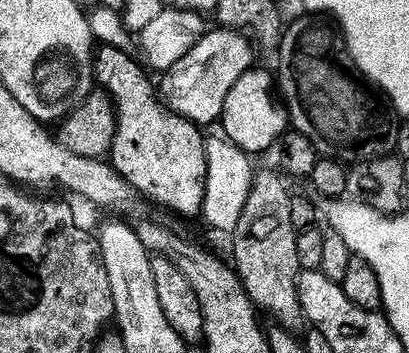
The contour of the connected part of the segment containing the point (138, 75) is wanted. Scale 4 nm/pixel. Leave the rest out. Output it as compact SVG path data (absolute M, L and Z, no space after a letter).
M100 45L94 51L94 79L112 99L116 109L116 132L110 152L112 168L131 185L133 192L153 199L162 207L169 207L180 215L192 215L201 210L206 189L207 161L204 152L205 136L201 128L186 116L177 115L162 102L155 82L148 80L149 72L142 66L139 58L131 59L123 47Z

